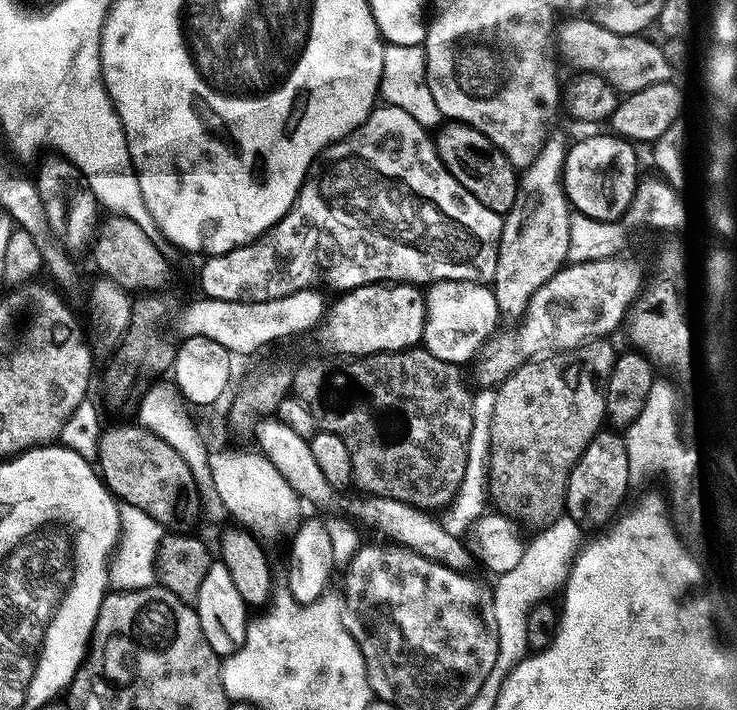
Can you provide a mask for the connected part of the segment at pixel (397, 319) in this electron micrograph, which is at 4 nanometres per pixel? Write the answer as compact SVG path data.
M385 282L382 284L367 284L361 288L350 288L339 293L340 296L336 301L327 305L326 311L323 314L323 319L318 324L318 331L320 330L320 340L324 344L329 344L333 348L335 355L340 358L347 358L349 356L369 356L375 352L399 352L407 349L409 346L417 345L424 334L424 297L419 287L413 286L408 282L400 282L393 286L391 283Z

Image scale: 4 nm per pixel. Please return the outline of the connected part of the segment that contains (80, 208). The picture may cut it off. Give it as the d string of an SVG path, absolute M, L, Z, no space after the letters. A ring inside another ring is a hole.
M63 158L48 159L52 160L46 161L41 166L40 177L35 177L34 180L44 207L44 217L48 220L48 227L69 253L80 252L83 248L85 251L94 239L94 229L98 224L96 200L92 197L92 191L82 183L80 173L69 160Z

